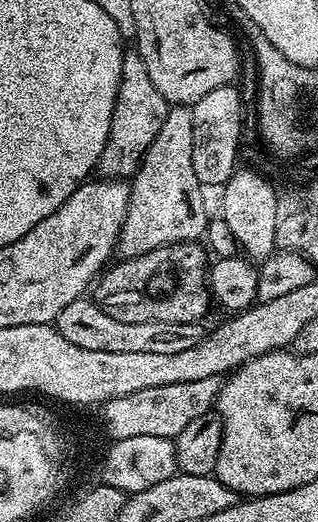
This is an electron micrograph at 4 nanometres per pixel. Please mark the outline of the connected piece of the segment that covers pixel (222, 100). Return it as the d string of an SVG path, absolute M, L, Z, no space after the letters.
M231 85L212 89L212 93L200 97L200 101L192 104L194 120L192 121L192 169L196 169L196 177L203 188L221 188L233 177L238 163L238 146L242 143L242 95L237 86Z

